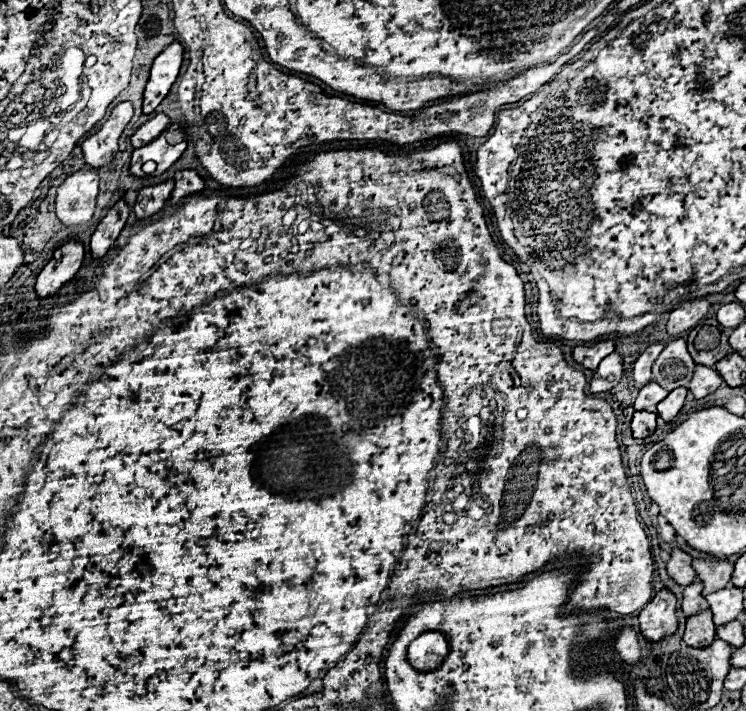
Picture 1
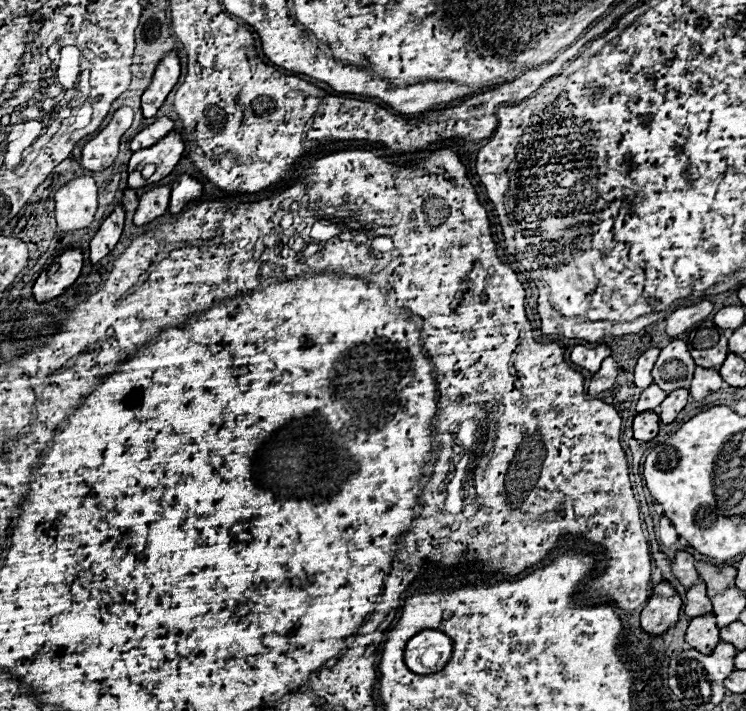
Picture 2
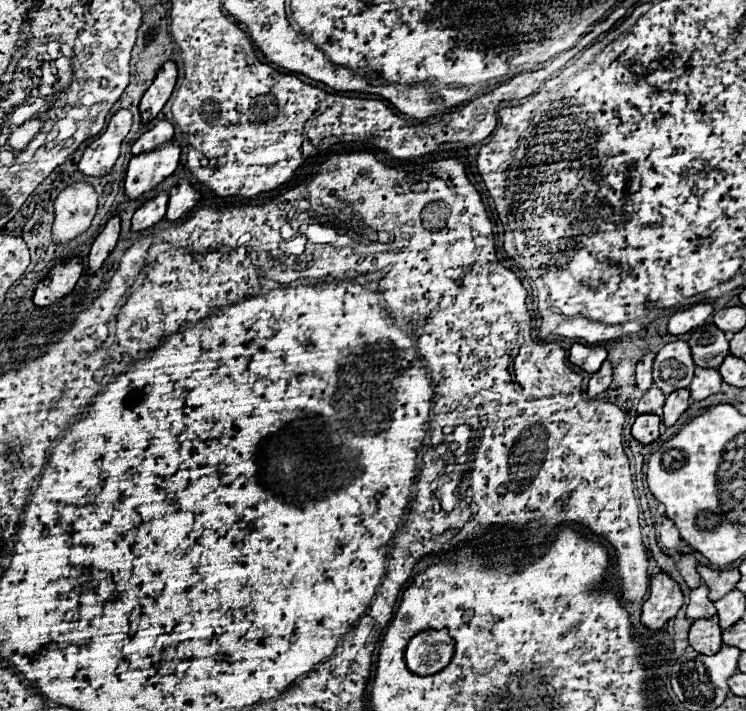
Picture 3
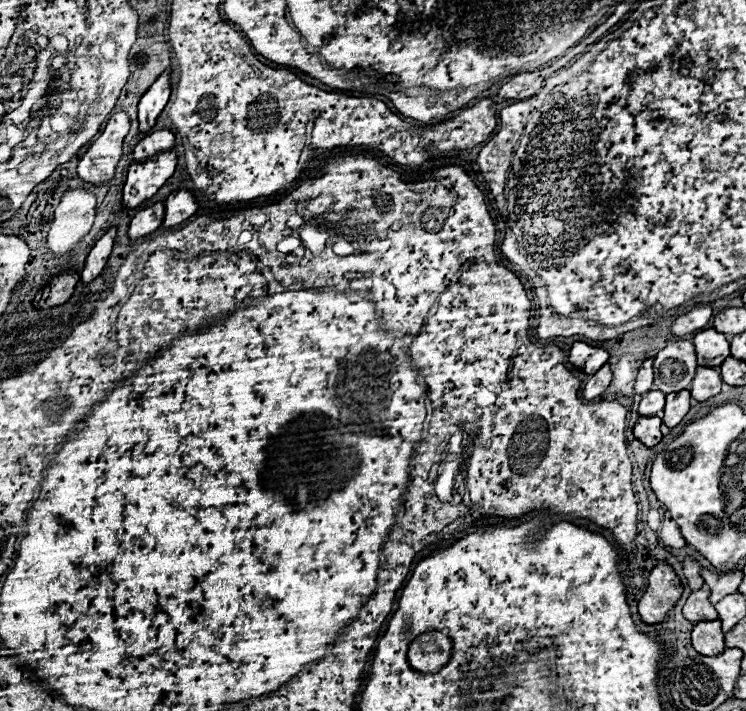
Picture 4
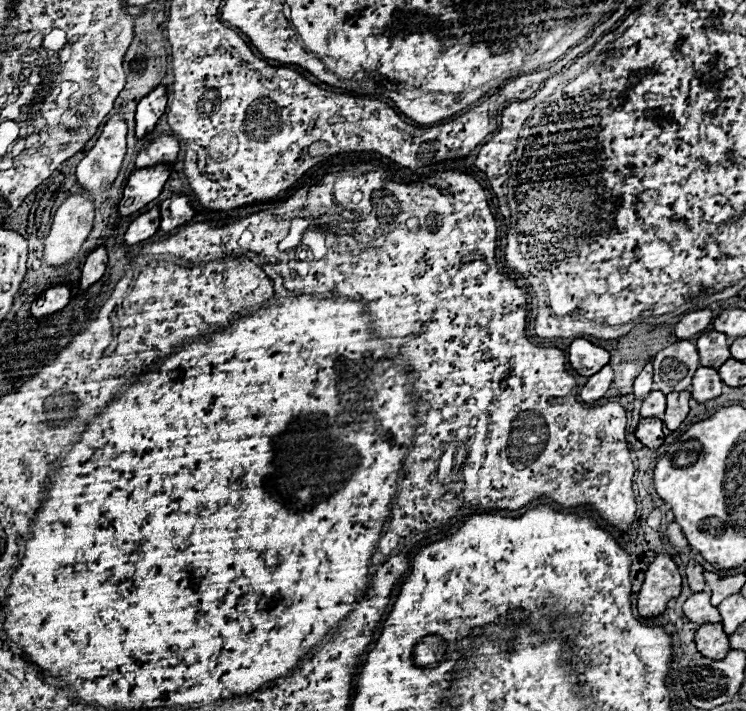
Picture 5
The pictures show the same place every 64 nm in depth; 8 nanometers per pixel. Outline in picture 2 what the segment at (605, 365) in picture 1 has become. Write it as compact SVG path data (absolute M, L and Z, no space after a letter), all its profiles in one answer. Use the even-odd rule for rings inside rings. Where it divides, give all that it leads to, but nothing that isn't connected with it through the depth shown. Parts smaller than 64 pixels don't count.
M608 356L608 358L602 362L600 370L592 376L588 394L590 394L590 396L596 396L596 394L600 394L600 392L604 392L604 390L610 390L610 388L614 386L614 382L616 382L616 376L618 376L616 360L614 360L612 356Z

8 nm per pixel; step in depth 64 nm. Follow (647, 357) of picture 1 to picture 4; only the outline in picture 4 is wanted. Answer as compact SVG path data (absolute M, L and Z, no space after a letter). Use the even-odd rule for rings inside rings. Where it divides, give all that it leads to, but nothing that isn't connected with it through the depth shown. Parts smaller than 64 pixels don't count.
M652 358L644 360L640 370L638 370L638 376L636 376L636 392L638 394L644 394L650 390L652 386L652 380L654 380L654 374L652 374Z

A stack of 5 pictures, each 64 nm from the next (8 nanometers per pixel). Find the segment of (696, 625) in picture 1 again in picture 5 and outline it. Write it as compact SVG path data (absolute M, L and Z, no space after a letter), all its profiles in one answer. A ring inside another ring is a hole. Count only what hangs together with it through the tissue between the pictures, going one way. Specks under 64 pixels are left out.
M704 624L698 626L696 634L694 634L694 642L700 654L704 654L706 658L712 660L720 660L728 654L730 646L728 646L728 634L724 634L722 624Z

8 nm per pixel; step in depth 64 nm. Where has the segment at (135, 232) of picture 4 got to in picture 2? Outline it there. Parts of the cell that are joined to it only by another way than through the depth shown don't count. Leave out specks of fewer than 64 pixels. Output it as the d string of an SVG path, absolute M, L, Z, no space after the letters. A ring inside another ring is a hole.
M160 186L160 188L152 188L152 190L144 192L140 196L140 202L138 202L138 208L134 214L134 224L144 226L150 220L162 216L168 210L170 194L172 194L172 186Z

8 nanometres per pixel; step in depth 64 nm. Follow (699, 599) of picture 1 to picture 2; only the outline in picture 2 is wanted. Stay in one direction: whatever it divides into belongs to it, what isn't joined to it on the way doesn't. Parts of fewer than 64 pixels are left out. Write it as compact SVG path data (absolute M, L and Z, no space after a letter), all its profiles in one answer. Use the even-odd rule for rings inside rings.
M698 580L694 586L688 588L684 612L686 612L686 616L690 616L690 618L696 618L696 616L700 616L700 614L712 612L712 602L710 602L710 598L706 596L706 586L704 586L704 582Z

